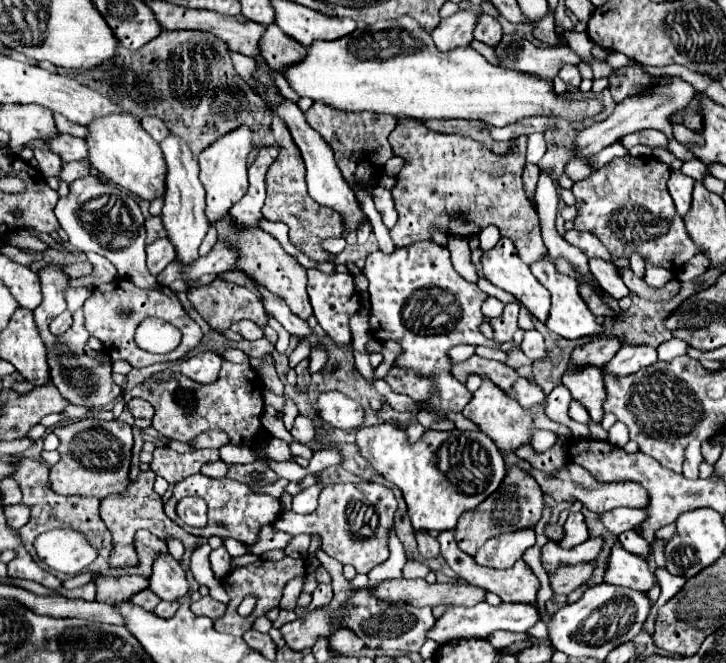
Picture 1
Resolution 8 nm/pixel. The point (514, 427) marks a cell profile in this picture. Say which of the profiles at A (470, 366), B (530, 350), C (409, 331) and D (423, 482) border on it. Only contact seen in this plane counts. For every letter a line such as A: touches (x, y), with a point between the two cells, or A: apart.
A: touches (493, 383)
B: apart
C: touches (467, 403)
D: touches (491, 440)

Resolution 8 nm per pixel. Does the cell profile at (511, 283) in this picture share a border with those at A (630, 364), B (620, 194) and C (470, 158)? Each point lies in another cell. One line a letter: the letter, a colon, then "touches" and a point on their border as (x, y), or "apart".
A: apart
B: apart
C: touches (515, 251)

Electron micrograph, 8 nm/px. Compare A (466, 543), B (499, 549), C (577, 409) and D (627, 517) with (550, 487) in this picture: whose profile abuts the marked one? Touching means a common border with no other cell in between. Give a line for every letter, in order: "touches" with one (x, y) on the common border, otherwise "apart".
A: touches (535, 482)
B: apart
C: apart
D: touches (622, 506)

